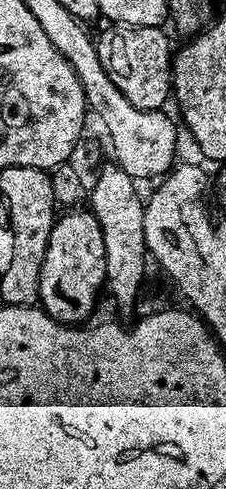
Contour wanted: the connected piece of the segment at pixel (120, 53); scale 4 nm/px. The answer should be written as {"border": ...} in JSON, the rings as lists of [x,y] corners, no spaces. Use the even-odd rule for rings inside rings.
{"border":[[[121,25],[120,27],[109,27],[102,37],[96,38],[97,54],[99,63],[103,63],[103,71],[127,95],[127,99],[135,107],[140,109],[159,109],[164,110],[165,100],[170,100],[173,87],[173,59],[174,50],[169,50],[169,37],[165,34],[166,30],[161,27],[143,27],[142,25]]]}

